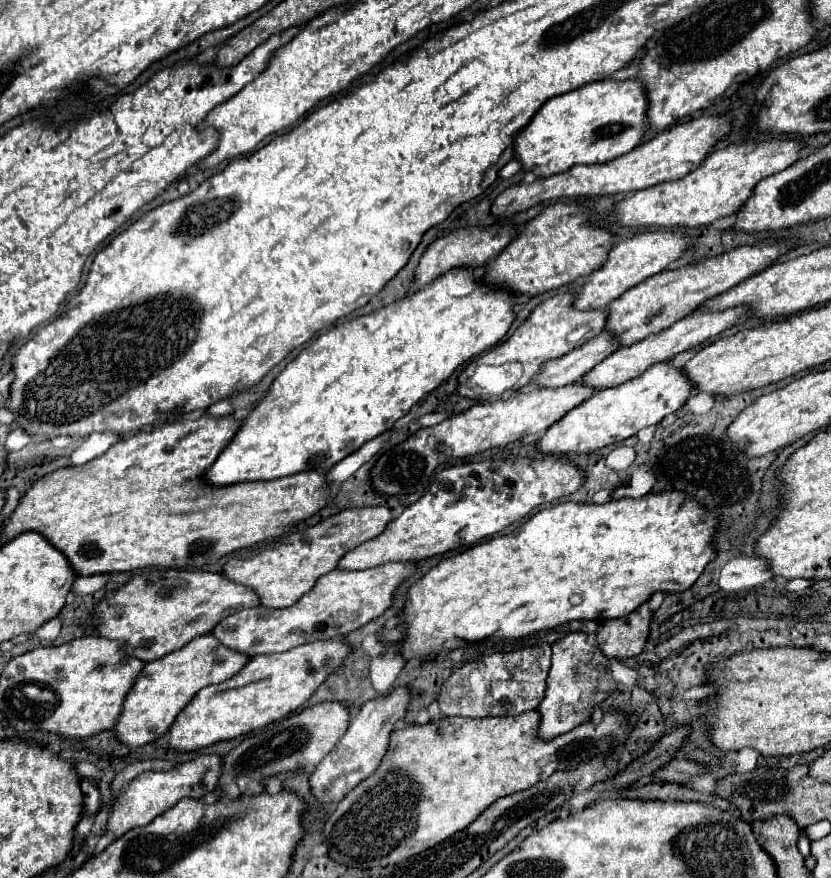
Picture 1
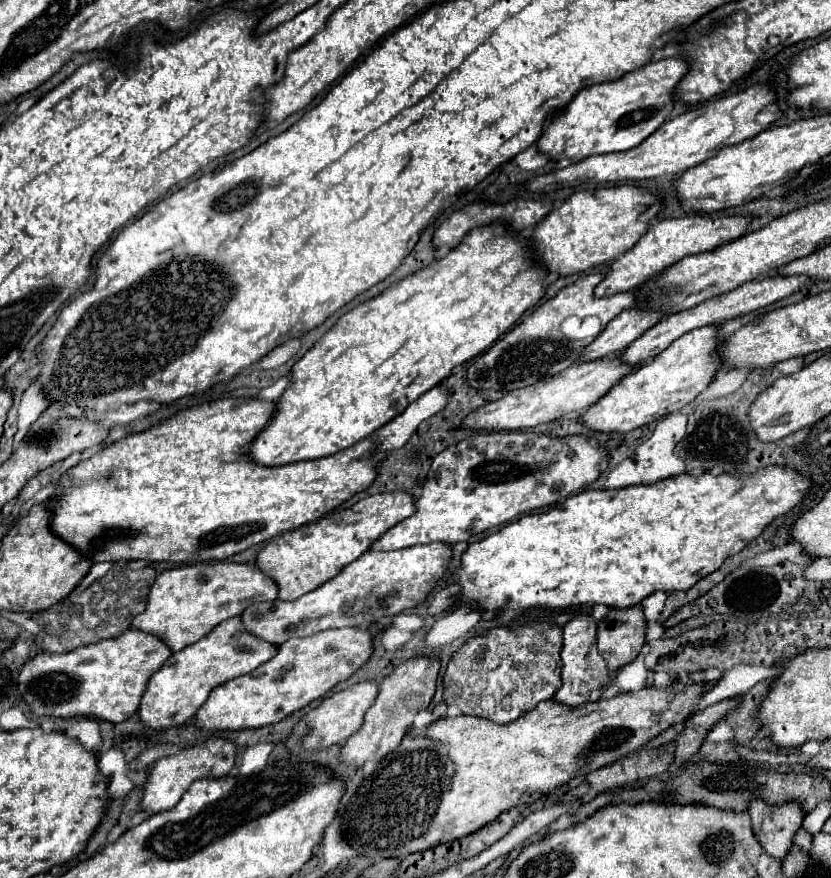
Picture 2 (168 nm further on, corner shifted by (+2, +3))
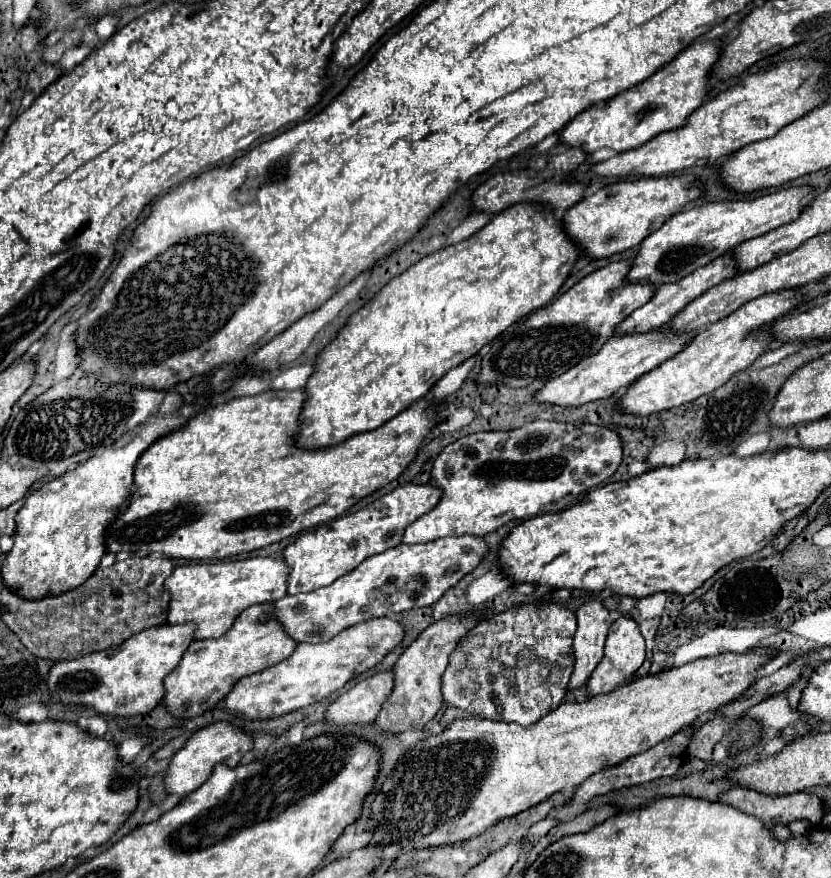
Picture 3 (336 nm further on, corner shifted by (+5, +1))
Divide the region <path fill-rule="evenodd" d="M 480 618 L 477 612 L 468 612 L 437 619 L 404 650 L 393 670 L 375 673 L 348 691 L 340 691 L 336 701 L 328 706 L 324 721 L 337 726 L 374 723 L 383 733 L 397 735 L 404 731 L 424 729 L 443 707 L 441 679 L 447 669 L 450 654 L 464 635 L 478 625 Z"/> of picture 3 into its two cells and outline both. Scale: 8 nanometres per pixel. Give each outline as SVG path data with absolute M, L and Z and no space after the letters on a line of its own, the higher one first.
M477 612L446 615L428 625L404 650L393 668L395 684L392 693L385 699L374 722L380 731L401 735L404 731L422 730L436 716L444 704L441 679L447 669L450 654L464 635L478 625L480 618Z
M393 670L375 673L374 676L363 679L356 683L348 691L340 691L340 694L334 703L328 706L325 714L325 722L343 726L345 724L372 724L380 713L385 699L392 693L395 684L395 675Z

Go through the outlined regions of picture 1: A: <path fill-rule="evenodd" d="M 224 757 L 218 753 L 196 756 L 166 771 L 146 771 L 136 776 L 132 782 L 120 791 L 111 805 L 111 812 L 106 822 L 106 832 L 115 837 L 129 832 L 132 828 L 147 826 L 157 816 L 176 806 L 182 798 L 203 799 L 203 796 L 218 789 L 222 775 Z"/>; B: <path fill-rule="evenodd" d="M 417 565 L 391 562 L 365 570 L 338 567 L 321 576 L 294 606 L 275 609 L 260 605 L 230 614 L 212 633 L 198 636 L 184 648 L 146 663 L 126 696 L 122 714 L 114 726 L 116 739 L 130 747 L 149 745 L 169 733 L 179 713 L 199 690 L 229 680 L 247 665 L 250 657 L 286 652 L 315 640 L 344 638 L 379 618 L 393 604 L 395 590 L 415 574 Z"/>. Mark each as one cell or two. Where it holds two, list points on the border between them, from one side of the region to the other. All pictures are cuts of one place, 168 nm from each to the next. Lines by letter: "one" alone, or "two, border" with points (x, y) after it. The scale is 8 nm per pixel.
A: one
B: two, border (212, 632), (227, 647), (250, 656)

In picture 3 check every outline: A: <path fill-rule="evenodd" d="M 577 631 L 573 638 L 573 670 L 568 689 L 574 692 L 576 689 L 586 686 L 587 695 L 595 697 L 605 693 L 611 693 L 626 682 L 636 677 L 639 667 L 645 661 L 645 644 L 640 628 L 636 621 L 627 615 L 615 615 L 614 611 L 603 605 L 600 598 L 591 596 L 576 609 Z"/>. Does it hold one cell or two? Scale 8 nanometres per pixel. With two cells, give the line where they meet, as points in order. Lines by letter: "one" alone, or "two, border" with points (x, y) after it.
A: two, border (616, 615), (607, 630), (602, 657), (589, 675), (585, 685)

